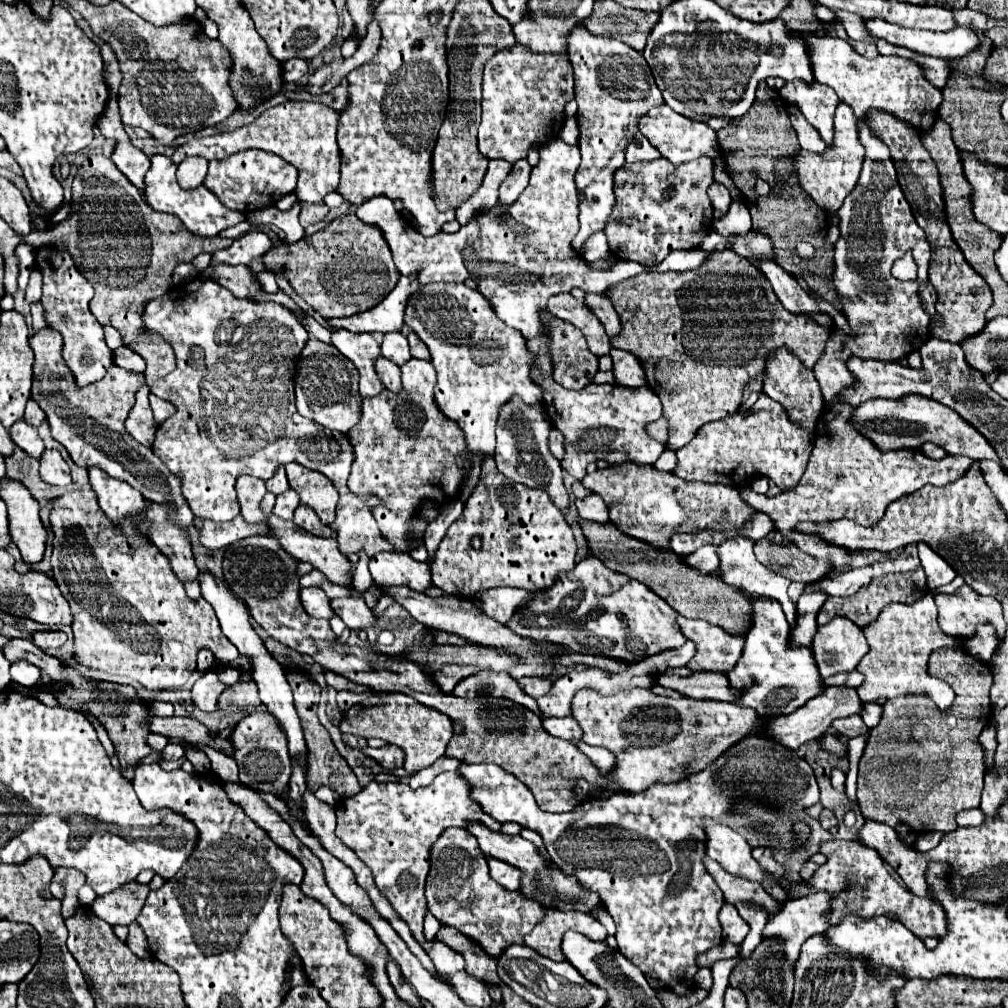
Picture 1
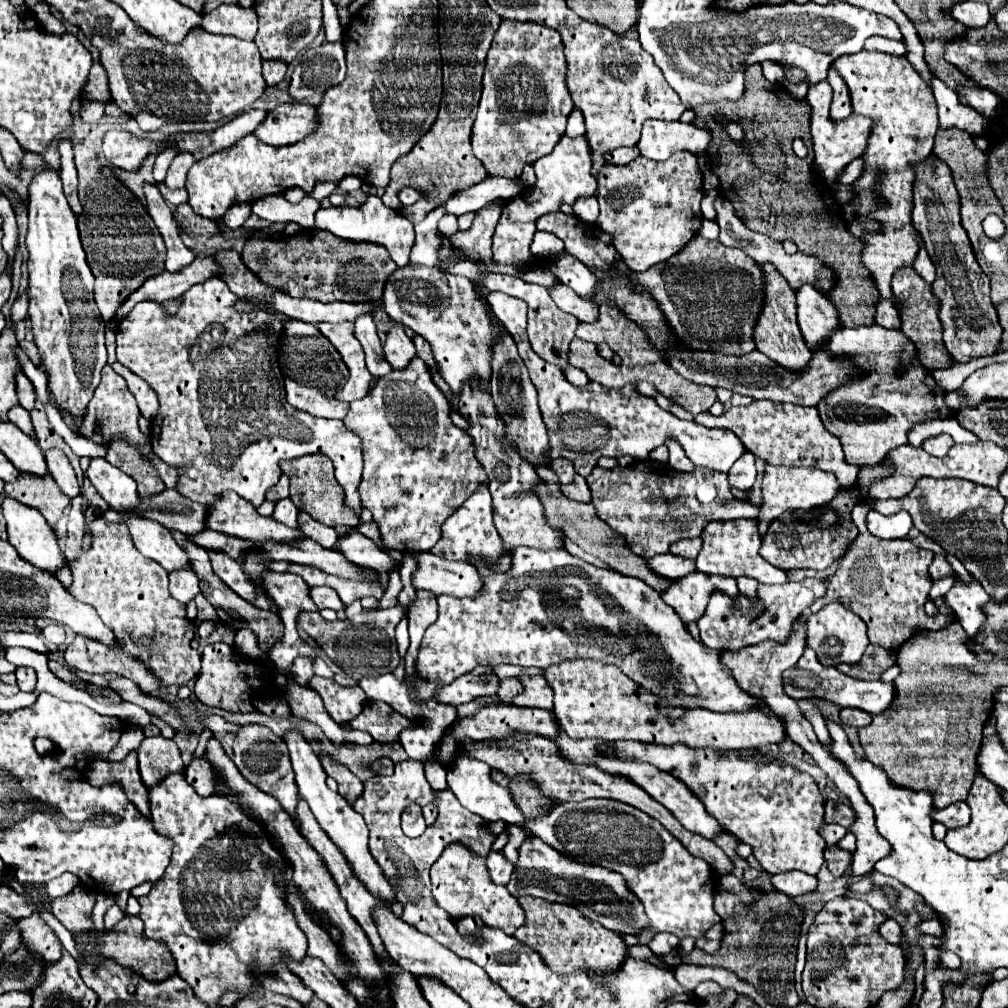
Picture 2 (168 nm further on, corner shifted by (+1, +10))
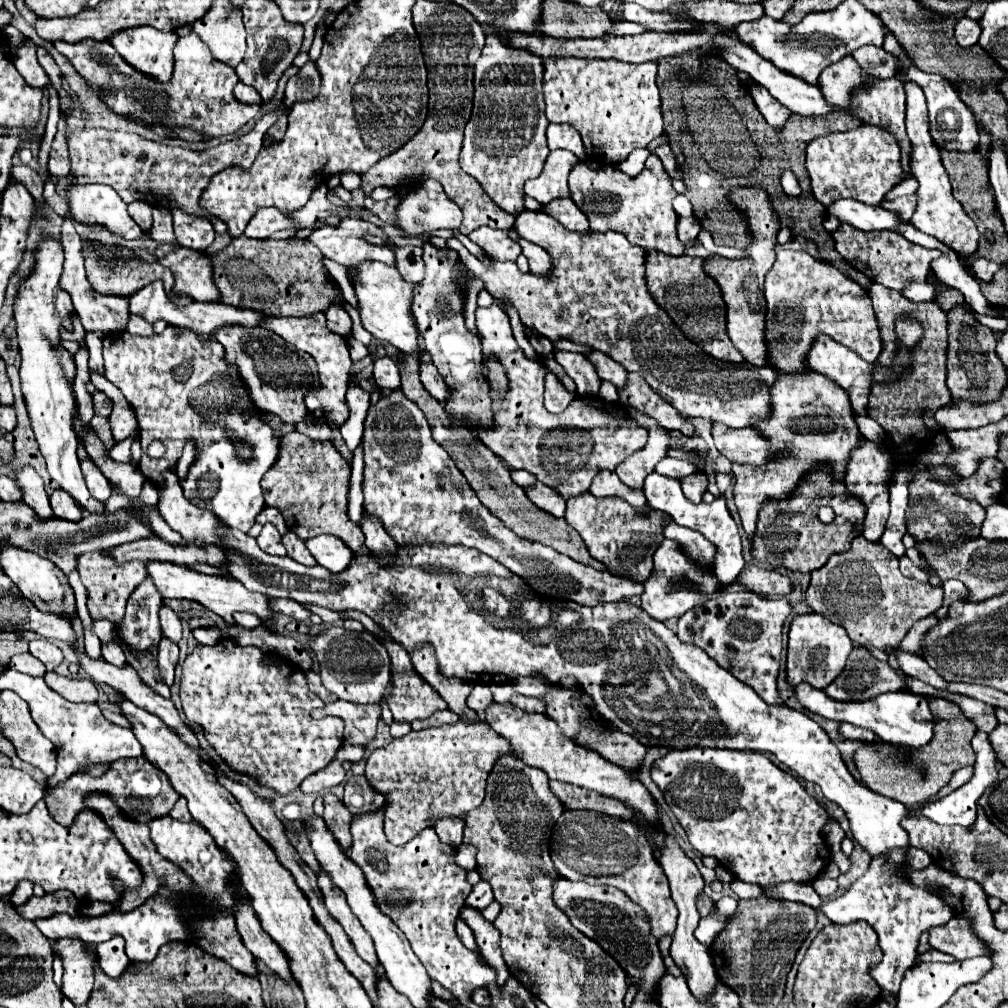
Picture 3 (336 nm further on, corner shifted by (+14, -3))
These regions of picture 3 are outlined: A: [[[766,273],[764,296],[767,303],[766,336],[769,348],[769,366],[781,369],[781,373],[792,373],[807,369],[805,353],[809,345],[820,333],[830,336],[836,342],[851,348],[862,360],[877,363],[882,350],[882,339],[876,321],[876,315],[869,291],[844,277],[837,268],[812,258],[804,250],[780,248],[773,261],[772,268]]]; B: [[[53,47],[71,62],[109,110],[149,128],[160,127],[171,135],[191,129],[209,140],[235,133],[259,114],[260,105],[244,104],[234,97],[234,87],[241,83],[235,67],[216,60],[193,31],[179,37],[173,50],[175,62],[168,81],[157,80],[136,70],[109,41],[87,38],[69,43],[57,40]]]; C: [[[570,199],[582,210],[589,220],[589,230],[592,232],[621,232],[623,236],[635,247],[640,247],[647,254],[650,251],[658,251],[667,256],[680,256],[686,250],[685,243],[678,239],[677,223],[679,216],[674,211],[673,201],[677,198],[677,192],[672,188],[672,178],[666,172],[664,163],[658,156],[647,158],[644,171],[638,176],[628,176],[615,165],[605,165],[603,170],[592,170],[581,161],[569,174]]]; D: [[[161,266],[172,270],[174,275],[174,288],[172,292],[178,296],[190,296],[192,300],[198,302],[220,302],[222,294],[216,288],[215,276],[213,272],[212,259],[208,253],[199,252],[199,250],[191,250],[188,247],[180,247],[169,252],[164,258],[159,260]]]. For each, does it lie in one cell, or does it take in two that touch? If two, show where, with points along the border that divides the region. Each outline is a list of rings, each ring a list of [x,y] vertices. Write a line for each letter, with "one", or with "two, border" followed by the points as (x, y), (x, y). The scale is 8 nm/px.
A: one
B: one
C: one
D: one

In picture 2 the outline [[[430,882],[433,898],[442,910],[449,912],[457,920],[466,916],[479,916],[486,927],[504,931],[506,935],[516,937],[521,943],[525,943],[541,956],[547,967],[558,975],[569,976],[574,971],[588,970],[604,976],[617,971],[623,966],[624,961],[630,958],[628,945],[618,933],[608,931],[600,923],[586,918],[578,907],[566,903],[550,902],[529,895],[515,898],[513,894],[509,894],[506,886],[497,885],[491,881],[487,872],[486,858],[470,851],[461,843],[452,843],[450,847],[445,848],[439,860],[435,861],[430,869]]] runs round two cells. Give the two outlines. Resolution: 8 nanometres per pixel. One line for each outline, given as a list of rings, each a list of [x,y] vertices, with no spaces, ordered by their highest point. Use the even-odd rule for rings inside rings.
[[[452,843],[442,852],[438,861],[430,869],[431,892],[433,898],[445,912],[459,920],[466,916],[479,916],[486,927],[514,935],[515,930],[525,924],[525,912],[518,898],[509,894],[506,886],[491,881],[487,872],[486,858],[470,851],[461,843]]]
[[[529,895],[518,898],[525,912],[525,924],[515,930],[513,937],[537,952],[545,965],[561,976],[569,976],[578,970],[606,975],[617,971],[630,958],[628,945],[618,933],[608,931],[600,923],[586,918],[578,907],[555,903]]]

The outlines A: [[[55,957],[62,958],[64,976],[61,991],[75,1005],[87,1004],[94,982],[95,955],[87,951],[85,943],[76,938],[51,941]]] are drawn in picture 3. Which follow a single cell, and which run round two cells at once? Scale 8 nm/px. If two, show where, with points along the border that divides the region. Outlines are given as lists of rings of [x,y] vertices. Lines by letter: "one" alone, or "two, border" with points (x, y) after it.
A: one

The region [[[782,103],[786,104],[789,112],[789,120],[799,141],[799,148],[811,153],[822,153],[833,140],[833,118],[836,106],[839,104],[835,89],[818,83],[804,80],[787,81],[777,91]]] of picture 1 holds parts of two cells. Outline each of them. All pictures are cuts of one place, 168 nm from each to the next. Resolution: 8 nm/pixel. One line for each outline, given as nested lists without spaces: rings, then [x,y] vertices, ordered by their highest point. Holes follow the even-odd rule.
[[[793,80],[785,82],[777,93],[786,107],[800,111],[806,121],[818,130],[826,146],[832,143],[833,118],[839,104],[835,89],[816,80]]]
[[[795,108],[788,109],[789,120],[799,141],[799,148],[811,153],[822,153],[826,150],[826,143],[814,126],[810,125],[804,115]]]

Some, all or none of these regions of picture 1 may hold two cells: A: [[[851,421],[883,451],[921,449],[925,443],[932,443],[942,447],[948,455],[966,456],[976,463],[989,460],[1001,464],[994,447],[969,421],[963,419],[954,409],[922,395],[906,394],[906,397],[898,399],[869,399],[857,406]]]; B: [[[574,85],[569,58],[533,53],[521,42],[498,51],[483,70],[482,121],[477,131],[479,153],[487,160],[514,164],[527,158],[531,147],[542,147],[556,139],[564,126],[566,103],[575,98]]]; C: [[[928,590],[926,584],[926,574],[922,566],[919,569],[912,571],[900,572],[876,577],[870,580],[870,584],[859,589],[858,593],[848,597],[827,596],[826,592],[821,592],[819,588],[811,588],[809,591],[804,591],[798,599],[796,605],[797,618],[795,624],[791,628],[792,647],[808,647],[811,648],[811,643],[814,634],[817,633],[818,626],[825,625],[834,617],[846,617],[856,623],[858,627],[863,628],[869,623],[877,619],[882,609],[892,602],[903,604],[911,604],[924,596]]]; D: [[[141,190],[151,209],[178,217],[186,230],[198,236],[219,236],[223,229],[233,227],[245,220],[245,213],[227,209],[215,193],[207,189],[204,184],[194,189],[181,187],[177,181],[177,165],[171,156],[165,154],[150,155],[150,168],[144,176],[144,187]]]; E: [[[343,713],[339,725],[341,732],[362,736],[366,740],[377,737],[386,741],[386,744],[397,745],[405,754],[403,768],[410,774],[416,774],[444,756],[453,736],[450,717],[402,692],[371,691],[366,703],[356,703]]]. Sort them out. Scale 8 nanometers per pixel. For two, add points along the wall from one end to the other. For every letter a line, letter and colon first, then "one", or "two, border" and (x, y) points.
A: one
B: one
C: two, border (828, 596), (817, 613), (816, 622), (818, 625)
D: one
E: one

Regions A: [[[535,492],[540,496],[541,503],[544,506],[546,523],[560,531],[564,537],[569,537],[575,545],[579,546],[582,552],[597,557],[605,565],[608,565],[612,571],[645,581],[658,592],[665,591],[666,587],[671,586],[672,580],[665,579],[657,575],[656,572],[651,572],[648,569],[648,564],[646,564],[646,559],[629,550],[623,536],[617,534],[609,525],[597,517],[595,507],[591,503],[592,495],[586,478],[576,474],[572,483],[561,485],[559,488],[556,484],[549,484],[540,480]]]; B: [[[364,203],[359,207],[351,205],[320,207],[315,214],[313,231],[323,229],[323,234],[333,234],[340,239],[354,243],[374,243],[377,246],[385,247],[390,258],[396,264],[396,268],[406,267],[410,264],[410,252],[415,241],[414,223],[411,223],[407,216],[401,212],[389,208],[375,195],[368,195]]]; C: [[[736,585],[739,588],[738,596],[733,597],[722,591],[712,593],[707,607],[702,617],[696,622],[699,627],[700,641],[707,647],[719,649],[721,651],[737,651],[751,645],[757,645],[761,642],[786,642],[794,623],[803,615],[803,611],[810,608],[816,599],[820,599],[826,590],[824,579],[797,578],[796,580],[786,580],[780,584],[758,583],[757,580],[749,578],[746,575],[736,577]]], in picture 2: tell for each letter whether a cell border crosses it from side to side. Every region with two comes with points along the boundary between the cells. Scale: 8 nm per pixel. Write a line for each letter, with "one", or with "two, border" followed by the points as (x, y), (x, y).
A: two, border (558, 489), (573, 500), (590, 503)
B: one
C: two, border (760, 583), (755, 589), (755, 597), (753, 599), (739, 592)

